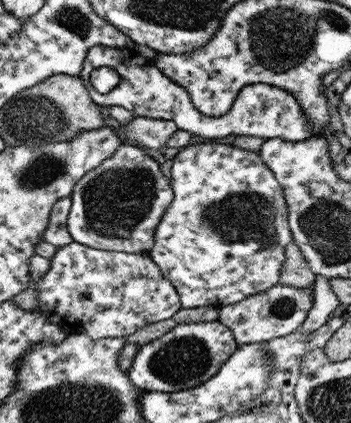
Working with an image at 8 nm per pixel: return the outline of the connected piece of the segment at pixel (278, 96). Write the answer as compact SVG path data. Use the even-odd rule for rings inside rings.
M105 45L90 47L84 58L80 78L90 97L100 106L122 106L139 118L174 121L178 129L210 141L218 137L228 137L228 135L248 135L260 137L265 141L276 137L284 141L304 141L313 136L312 124L308 116L304 114L294 94L288 90L268 84L250 83L244 89L240 89L229 112L218 117L206 116L194 107L188 91L176 85L172 79L168 79L155 66L154 61L129 49L114 49ZM98 67L111 67L118 73L118 85L110 93L98 93L90 85L90 74Z

